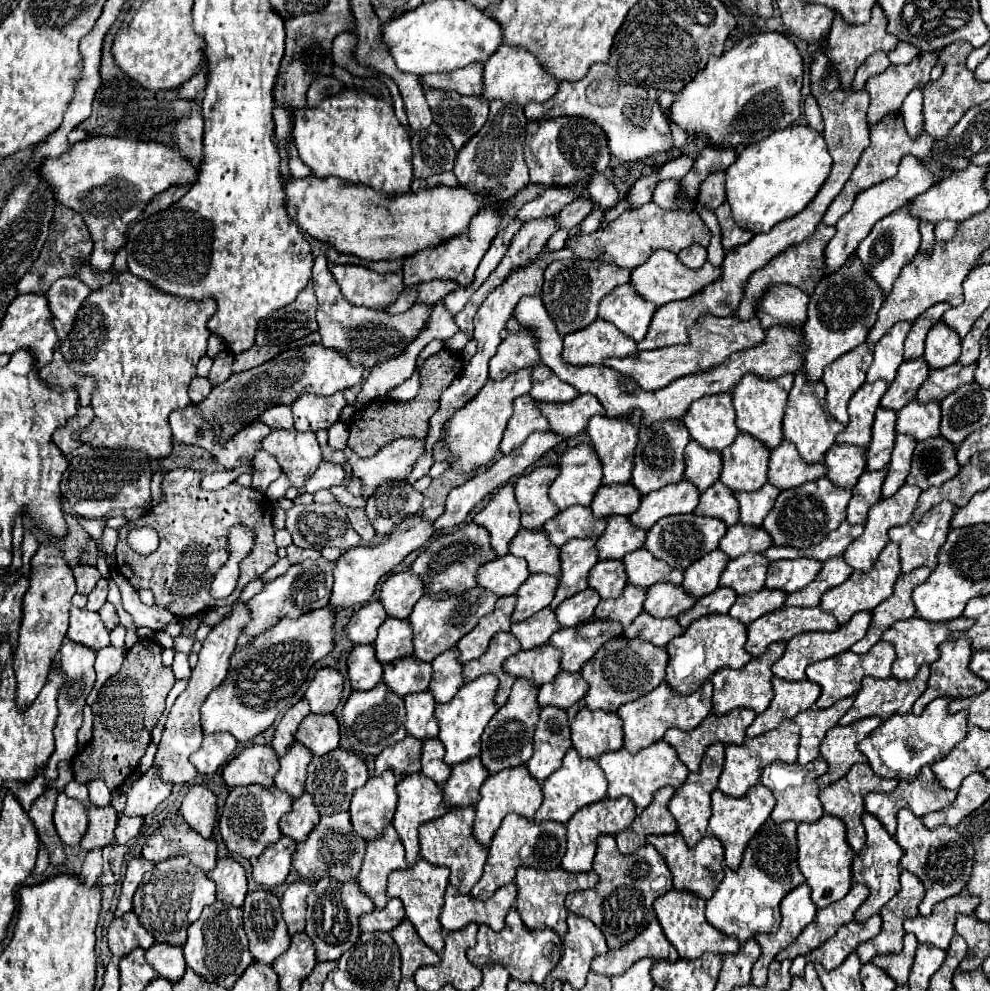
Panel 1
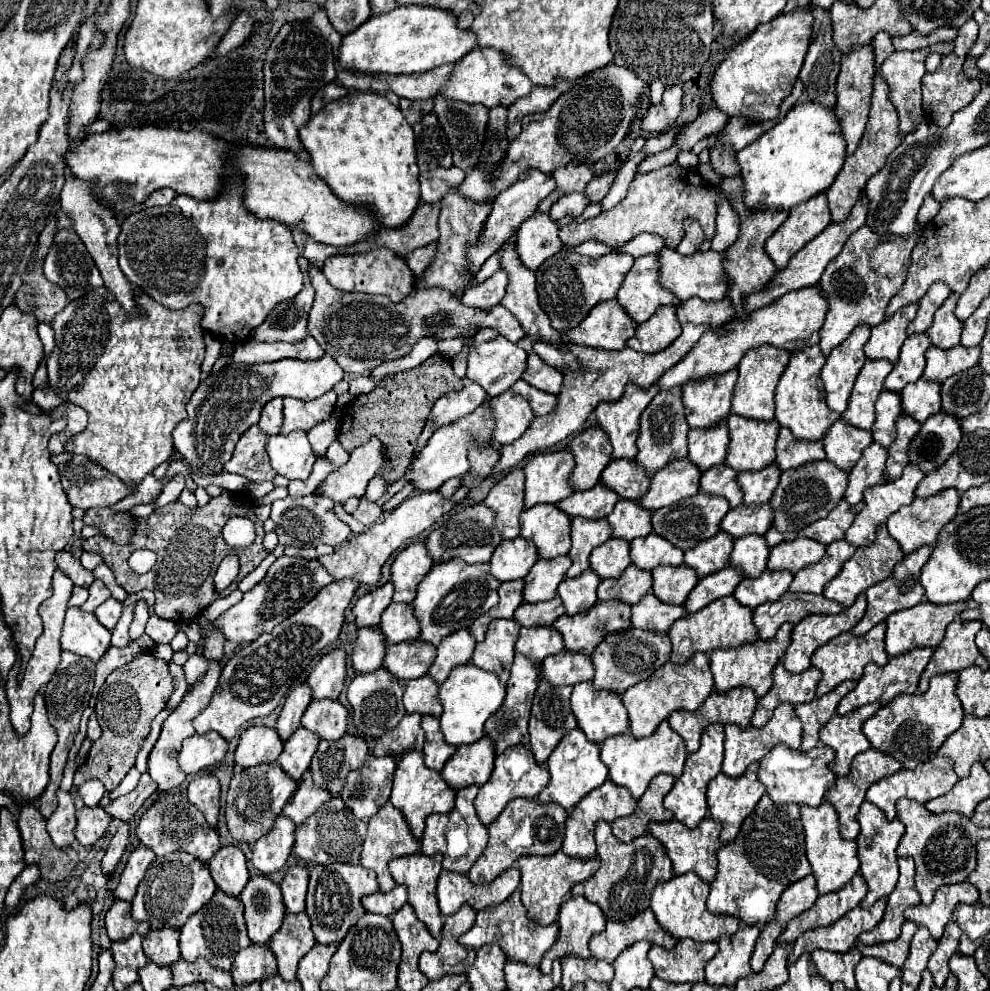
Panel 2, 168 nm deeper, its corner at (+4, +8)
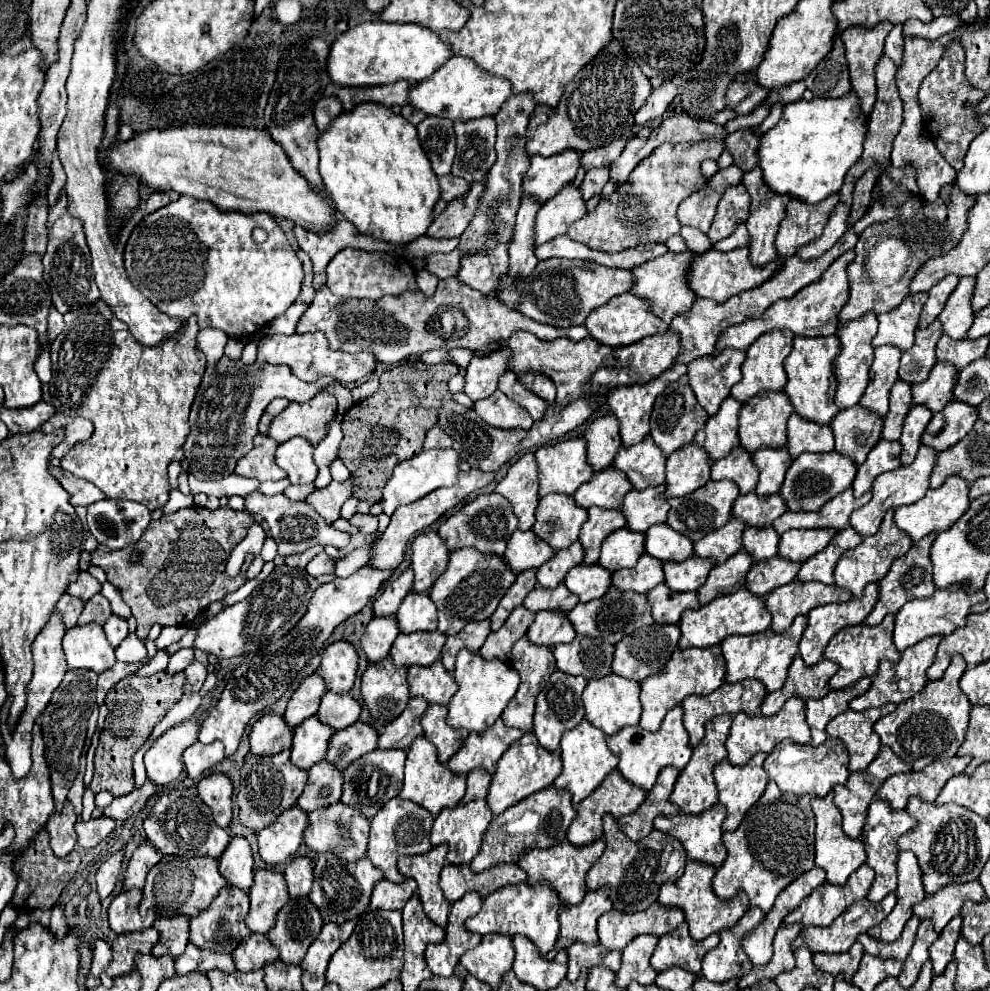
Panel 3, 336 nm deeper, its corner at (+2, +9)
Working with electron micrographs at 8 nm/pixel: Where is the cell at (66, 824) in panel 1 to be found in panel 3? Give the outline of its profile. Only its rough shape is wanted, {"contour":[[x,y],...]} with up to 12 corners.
{"contour":[[75,807],[49,815],[51,849],[65,857],[77,843]]}

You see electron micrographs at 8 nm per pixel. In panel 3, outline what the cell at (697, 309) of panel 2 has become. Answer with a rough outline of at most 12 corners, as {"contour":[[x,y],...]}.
{"contour":[[847,233],[817,259],[791,257],[763,285],[727,303],[695,299],[671,331],[679,363],[713,353],[729,325],[793,297],[857,243]]}

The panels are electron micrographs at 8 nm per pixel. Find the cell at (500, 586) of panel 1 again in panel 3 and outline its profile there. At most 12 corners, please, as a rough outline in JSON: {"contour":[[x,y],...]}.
{"contour":[[515,531],[503,555],[519,575],[537,569],[555,551],[533,531]]}

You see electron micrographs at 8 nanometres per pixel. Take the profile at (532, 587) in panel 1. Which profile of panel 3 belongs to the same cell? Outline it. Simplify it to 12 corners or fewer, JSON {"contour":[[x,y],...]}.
{"contour":[[573,543],[537,569],[537,583],[555,589],[583,561]]}

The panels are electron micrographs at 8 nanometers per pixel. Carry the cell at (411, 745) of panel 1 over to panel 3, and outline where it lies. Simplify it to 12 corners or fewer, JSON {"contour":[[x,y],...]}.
{"contour":[[411,699],[405,711],[387,723],[379,749],[407,751],[423,735],[419,723],[429,703]]}

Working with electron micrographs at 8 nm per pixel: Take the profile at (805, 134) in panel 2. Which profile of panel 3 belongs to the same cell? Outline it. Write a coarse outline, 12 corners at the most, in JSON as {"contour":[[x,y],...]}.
{"contour":[[853,93],[801,99],[761,135],[767,187],[841,189],[867,117]]}

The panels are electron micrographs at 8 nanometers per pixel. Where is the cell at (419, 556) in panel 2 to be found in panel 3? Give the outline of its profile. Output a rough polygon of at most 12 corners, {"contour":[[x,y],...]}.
{"contour":[[435,531],[411,543],[413,593],[423,593],[447,567],[447,547]]}

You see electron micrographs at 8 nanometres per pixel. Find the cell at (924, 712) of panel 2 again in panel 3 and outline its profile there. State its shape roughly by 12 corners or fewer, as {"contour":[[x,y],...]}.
{"contour":[[953,655],[873,731],[913,771],[951,759],[969,711]]}

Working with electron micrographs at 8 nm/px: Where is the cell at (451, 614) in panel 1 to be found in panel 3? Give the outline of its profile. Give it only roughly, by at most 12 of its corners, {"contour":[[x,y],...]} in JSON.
{"contour":[[453,551],[429,589],[449,637],[489,619],[515,577],[501,557]]}

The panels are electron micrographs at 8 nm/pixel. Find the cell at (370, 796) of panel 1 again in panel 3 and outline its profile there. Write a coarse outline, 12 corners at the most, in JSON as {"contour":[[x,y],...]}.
{"contour":[[375,749],[343,771],[341,801],[371,819],[403,785],[405,751]]}

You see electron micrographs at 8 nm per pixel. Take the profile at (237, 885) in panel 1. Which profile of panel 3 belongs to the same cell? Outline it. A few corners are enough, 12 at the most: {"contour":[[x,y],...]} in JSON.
{"contour":[[233,837],[219,857],[229,887],[249,891],[253,853],[245,837]]}

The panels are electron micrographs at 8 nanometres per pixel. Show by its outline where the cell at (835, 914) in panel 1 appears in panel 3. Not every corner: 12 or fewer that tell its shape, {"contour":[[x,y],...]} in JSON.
{"contour":[[861,865],[845,885],[823,883],[783,925],[831,925],[867,897],[873,871]]}

